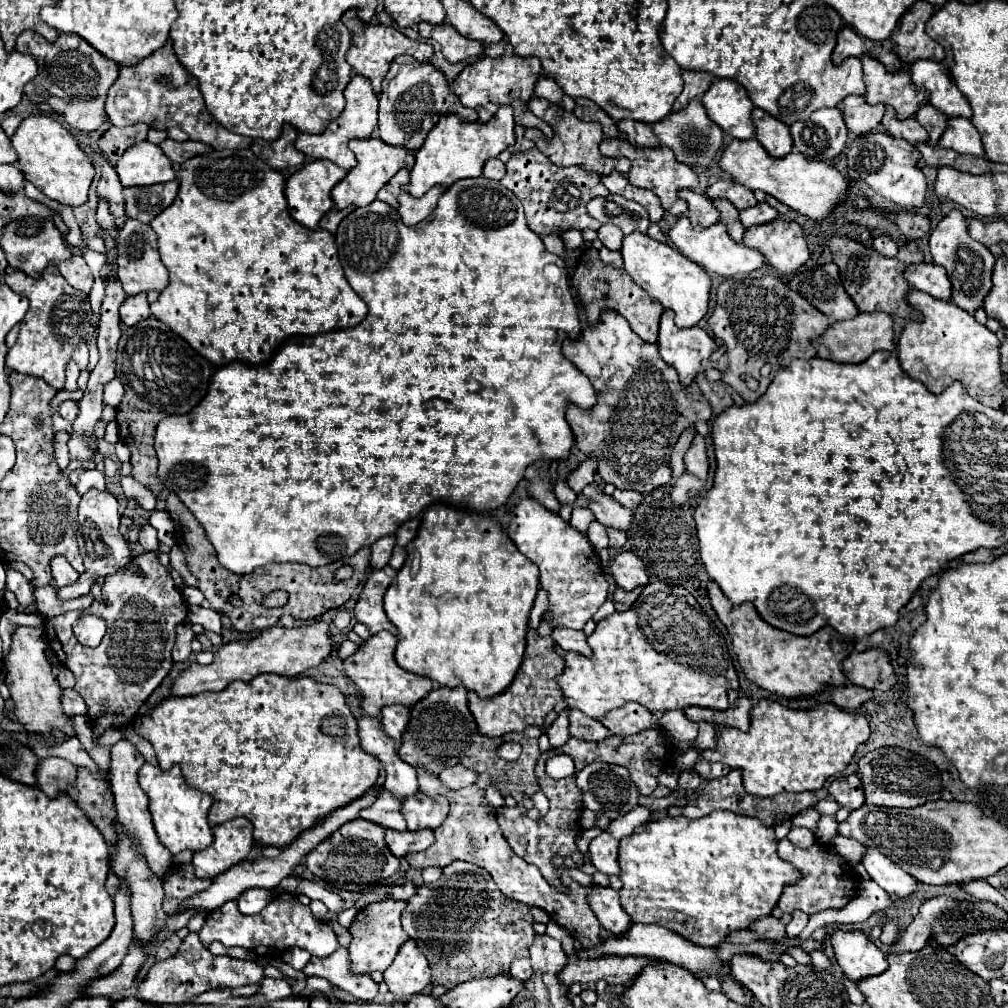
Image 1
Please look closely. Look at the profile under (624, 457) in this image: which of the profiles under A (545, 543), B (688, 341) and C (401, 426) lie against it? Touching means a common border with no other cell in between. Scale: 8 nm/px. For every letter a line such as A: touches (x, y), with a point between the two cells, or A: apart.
A: apart
B: touches (672, 368)
C: touches (582, 374)

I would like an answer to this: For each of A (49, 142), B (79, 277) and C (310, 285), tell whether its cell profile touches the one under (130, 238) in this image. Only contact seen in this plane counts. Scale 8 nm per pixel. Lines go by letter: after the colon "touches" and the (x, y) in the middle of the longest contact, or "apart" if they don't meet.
A: apart
B: apart
C: touches (160, 257)

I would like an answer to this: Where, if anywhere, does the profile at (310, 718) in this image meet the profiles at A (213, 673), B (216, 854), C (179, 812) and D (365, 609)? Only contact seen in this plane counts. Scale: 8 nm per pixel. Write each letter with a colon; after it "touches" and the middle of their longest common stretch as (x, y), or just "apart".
A: touches (232, 682)
B: touches (235, 818)
C: touches (192, 787)
D: apart

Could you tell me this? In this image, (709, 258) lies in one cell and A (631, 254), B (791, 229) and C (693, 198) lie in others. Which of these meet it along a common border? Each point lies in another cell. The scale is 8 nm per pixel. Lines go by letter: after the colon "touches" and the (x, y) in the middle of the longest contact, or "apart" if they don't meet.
A: touches (689, 258)
B: touches (755, 248)
C: touches (699, 225)

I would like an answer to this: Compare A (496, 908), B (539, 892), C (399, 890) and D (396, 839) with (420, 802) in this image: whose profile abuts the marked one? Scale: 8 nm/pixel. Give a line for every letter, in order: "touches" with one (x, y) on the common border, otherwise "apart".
A: apart
B: touches (441, 795)
C: apart
D: touches (420, 829)

